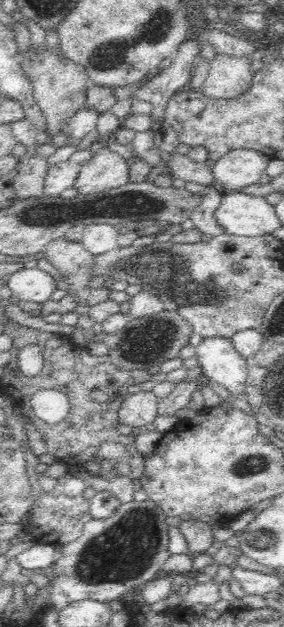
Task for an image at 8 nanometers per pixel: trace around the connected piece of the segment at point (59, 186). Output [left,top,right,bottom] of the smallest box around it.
[43,150,91,197]

